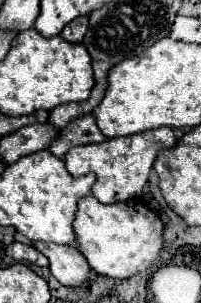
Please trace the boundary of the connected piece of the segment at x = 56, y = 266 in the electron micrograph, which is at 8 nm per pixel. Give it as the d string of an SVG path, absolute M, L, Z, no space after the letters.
M33 242L33 246L47 256L51 274L63 286L79 286L89 278L91 268L75 246L59 246L59 244L45 244L45 242Z

